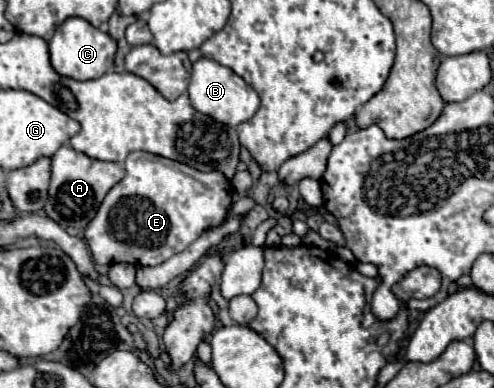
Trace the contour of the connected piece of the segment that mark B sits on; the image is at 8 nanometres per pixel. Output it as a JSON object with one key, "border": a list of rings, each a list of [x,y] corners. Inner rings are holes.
{"border":[[[206,57],[198,59],[192,67],[188,95],[190,95],[194,109],[230,127],[236,127],[242,121],[248,121],[260,107],[260,95],[242,77],[238,77],[232,69],[220,65],[218,61],[212,61]]]}

